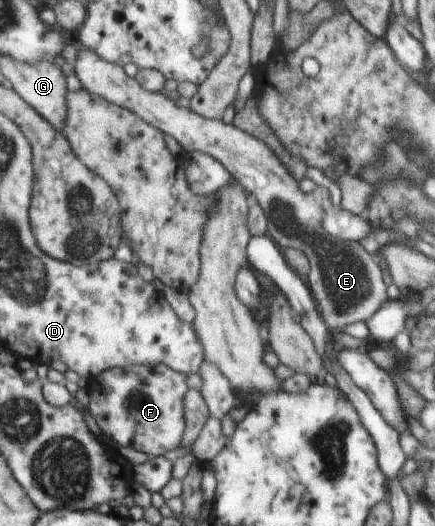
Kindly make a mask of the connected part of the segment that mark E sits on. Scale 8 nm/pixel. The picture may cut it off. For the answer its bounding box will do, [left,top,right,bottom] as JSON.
[73,45,391,335]

